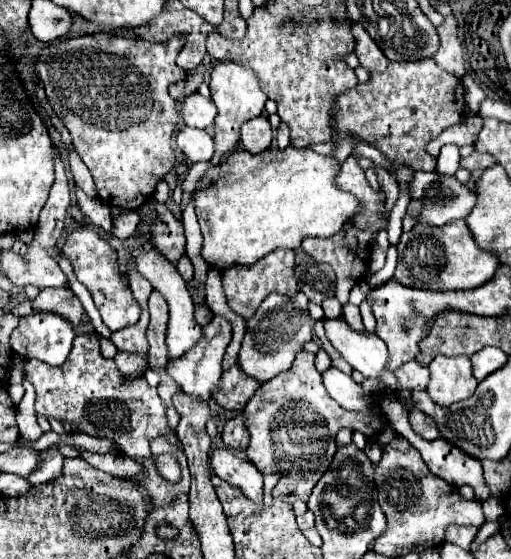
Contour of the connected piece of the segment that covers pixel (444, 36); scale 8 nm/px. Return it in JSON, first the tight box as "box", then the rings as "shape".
{"box":[436,16,464,80],"shape":[[[448,16],[444,20],[444,24],[438,28],[438,36],[440,36],[440,50],[436,54],[436,64],[450,72],[456,74],[456,78],[462,80],[464,72],[464,56],[462,56],[462,46],[458,42],[456,36],[456,20],[454,16]]]}

